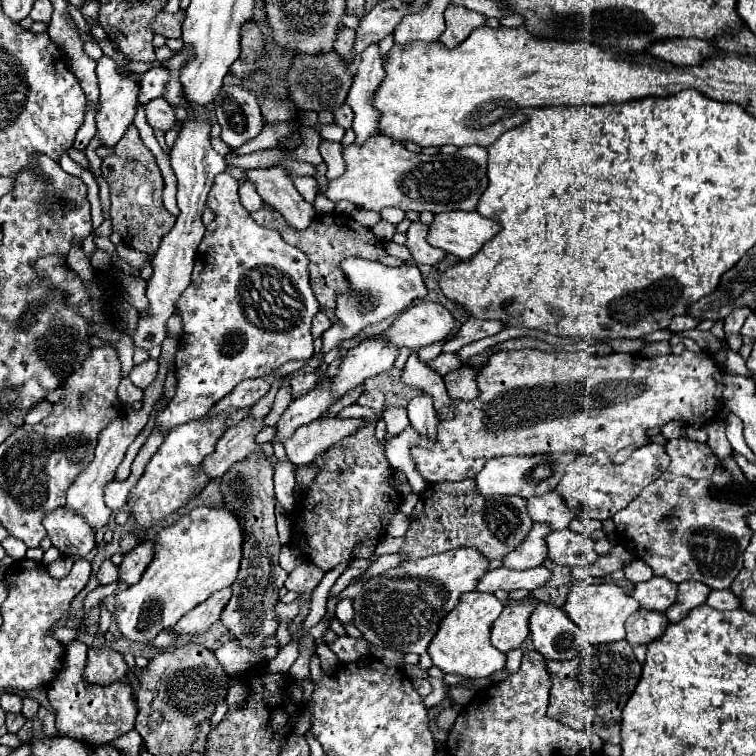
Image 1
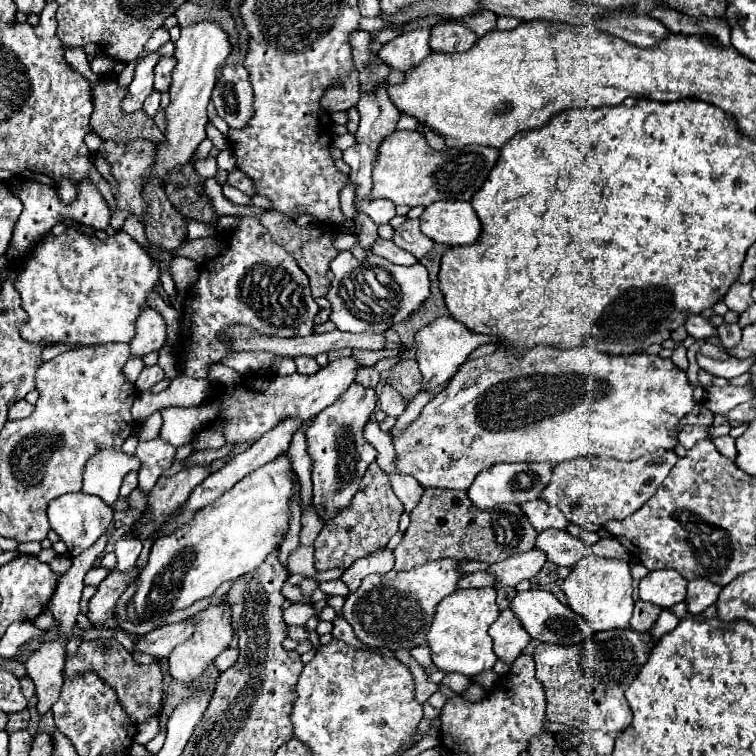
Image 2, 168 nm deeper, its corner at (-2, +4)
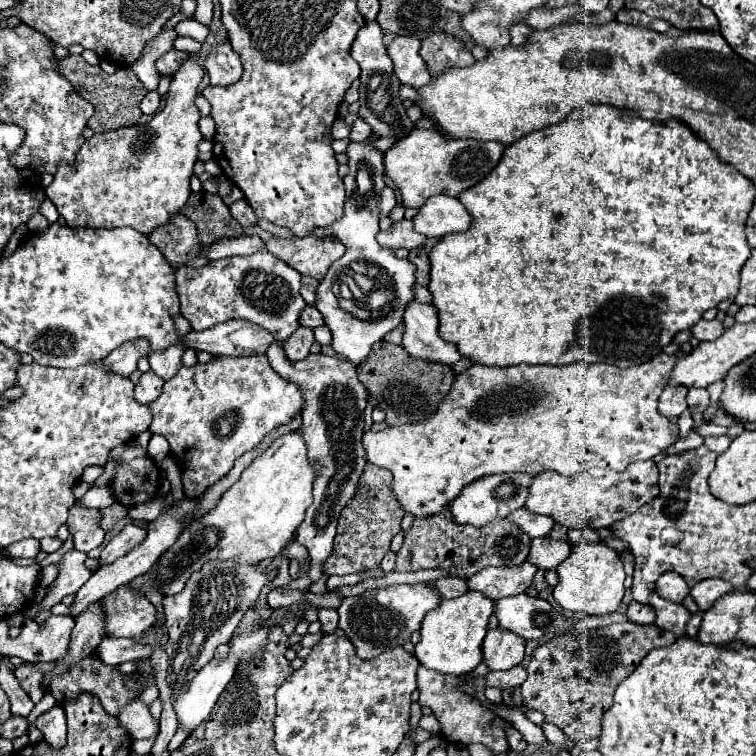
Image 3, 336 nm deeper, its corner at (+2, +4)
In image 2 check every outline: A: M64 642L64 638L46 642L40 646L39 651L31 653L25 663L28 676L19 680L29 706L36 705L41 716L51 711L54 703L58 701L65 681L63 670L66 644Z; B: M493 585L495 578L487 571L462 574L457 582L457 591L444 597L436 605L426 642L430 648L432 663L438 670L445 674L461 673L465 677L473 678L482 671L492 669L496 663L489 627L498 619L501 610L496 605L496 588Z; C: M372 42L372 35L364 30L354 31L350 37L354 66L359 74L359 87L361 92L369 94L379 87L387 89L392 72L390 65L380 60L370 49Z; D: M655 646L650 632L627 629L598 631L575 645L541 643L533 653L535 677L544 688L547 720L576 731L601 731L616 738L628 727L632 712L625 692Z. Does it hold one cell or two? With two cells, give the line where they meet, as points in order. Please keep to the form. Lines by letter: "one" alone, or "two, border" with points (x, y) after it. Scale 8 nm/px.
A: two, border (28, 676), (35, 686), (36, 704)
B: two, border (492, 586), (474, 587), (457, 590)
C: one
D: one

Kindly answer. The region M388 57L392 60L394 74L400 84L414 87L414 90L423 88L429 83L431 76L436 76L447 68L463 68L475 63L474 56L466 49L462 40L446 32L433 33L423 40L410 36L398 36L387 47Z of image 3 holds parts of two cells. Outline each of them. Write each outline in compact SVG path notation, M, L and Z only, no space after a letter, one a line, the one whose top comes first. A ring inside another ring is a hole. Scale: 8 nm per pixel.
M446 32L433 33L421 40L419 53L431 76L447 68L463 68L475 63L463 41Z
M398 36L387 47L397 80L400 84L414 87L414 90L423 88L431 78L427 64L419 53L420 49L421 40L410 36Z

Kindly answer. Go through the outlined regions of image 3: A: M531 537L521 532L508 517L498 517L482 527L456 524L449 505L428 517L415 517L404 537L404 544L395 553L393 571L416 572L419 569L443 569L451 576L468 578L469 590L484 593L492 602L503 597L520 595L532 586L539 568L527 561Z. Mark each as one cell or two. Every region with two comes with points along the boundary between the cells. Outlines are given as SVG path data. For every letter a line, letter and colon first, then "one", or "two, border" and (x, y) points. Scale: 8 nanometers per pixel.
A: two, border (526, 561), (510, 566), (491, 565), (484, 567), (468, 578)

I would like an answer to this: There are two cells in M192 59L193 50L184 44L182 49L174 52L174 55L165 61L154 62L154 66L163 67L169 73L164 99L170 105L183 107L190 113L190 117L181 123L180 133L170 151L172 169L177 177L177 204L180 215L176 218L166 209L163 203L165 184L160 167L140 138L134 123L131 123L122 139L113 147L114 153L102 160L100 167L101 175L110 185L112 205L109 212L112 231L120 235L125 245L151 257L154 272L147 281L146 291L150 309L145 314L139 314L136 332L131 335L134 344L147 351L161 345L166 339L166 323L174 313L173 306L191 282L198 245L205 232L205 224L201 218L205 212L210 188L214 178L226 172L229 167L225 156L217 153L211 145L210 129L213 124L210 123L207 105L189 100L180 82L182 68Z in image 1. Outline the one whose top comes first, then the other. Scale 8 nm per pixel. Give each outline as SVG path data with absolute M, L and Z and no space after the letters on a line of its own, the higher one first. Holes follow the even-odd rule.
M184 44L182 49L174 52L174 55L165 61L156 60L154 62L154 66L163 67L169 73L168 82L165 83L164 99L174 107L186 109L190 113L190 117L181 123L180 133L170 151L172 169L177 177L177 204L180 215L178 215L173 229L162 237L156 254L151 258L154 272L147 281L146 291L148 301L150 301L150 309L145 314L139 314L136 332L131 335L134 344L147 351L161 345L162 341L166 339L166 323L174 313L173 306L191 282L198 245L200 245L205 232L205 224L201 218L205 212L210 188L214 178L218 174L226 172L229 167L225 156L217 153L211 145L210 129L212 129L213 124L210 123L207 105L197 104L195 101L189 100L184 93L182 82L180 82L182 68L192 59L193 50Z
M131 123L113 150L112 155L102 160L100 167L101 175L110 185L112 231L120 235L122 243L152 258L160 240L173 229L177 219L163 203L165 184L160 167L140 138L134 123Z

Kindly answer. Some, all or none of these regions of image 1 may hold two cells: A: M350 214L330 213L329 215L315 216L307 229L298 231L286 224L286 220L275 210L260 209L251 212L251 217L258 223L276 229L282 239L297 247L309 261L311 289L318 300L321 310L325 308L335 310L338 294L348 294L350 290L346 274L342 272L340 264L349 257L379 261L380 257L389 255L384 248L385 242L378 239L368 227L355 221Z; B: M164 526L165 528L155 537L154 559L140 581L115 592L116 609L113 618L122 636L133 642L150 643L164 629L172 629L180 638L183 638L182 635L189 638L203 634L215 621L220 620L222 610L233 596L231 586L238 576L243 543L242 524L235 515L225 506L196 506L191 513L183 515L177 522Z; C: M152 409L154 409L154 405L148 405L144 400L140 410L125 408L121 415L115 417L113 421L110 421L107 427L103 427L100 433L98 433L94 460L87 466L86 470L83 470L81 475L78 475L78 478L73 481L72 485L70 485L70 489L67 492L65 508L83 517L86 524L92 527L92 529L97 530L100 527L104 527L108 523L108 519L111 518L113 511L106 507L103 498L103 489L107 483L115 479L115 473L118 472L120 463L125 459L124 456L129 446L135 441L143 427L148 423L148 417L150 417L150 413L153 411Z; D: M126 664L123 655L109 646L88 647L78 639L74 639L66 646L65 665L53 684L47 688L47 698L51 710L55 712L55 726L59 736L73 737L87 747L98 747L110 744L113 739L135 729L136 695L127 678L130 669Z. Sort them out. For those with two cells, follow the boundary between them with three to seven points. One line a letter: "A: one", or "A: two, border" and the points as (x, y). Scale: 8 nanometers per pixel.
A: one
B: two, border (230, 587), (222, 587), (213, 592), (202, 602), (194, 606), (171, 628)
C: one
D: two, border (89, 647), (82, 669), (82, 676), (88, 682), (100, 685), (116, 680), (128, 682)

